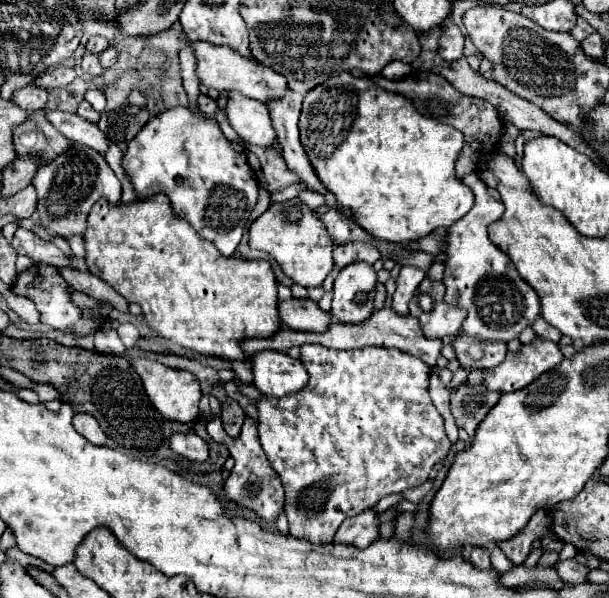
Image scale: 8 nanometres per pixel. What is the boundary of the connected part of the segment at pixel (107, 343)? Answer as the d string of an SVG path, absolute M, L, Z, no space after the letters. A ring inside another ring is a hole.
M114 329L110 331L96 331L96 351L110 353L110 355L124 355L126 347L122 345L118 333Z

